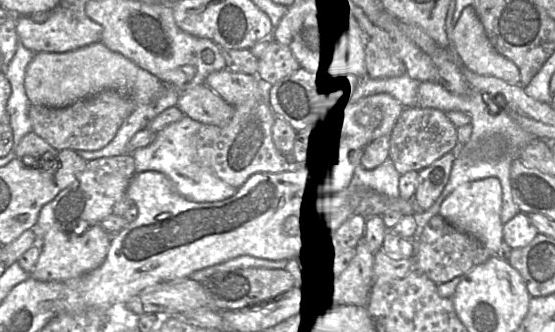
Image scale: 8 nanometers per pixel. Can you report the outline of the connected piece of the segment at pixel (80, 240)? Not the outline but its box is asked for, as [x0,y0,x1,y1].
[30,223,110,281]

